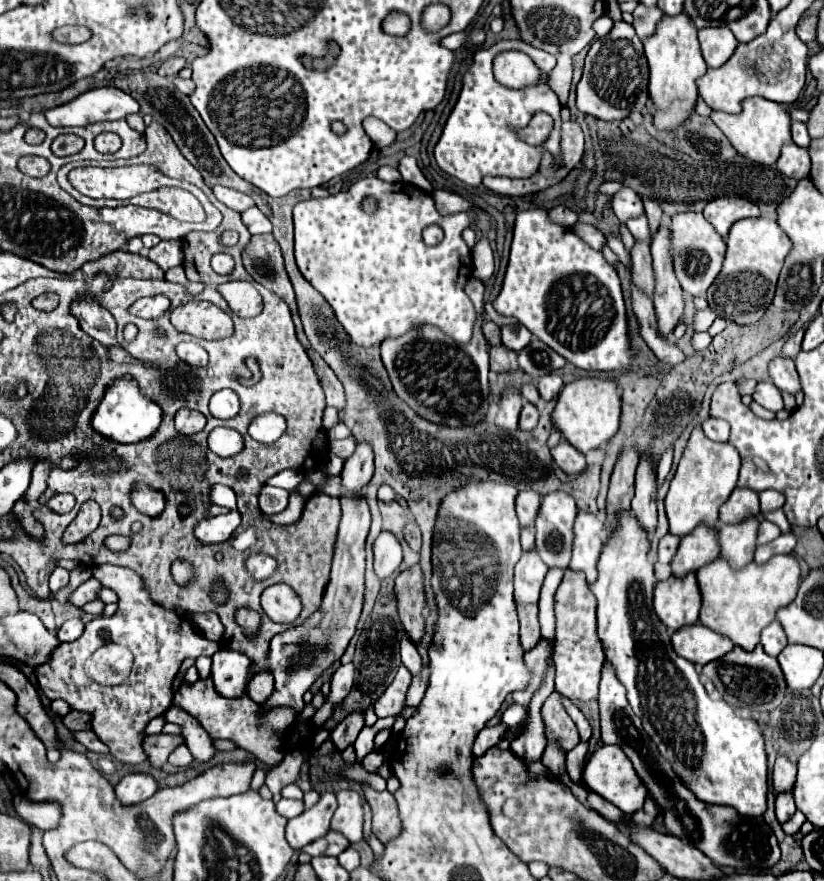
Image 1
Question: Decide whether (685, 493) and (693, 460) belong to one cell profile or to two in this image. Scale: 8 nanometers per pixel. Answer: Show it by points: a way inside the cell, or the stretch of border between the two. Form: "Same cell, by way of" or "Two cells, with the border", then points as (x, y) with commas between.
Same cell, by way of (691, 477)

